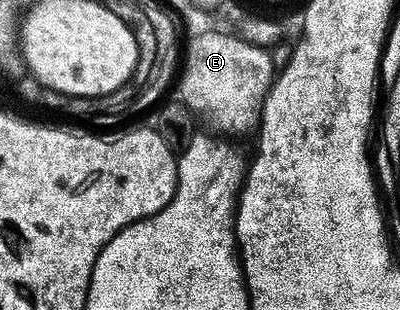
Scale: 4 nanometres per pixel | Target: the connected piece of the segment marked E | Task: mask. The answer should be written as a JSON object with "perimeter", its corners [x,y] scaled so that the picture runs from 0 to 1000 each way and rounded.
{"perimeter":[[[518,97],[500,103],[455,168],[460,223],[450,232],[445,319],[493,377],[530,387],[543,429],[570,445],[638,429],[660,365],[660,332],[680,284],[685,223],[668,152],[615,135],[595,116]]]}

